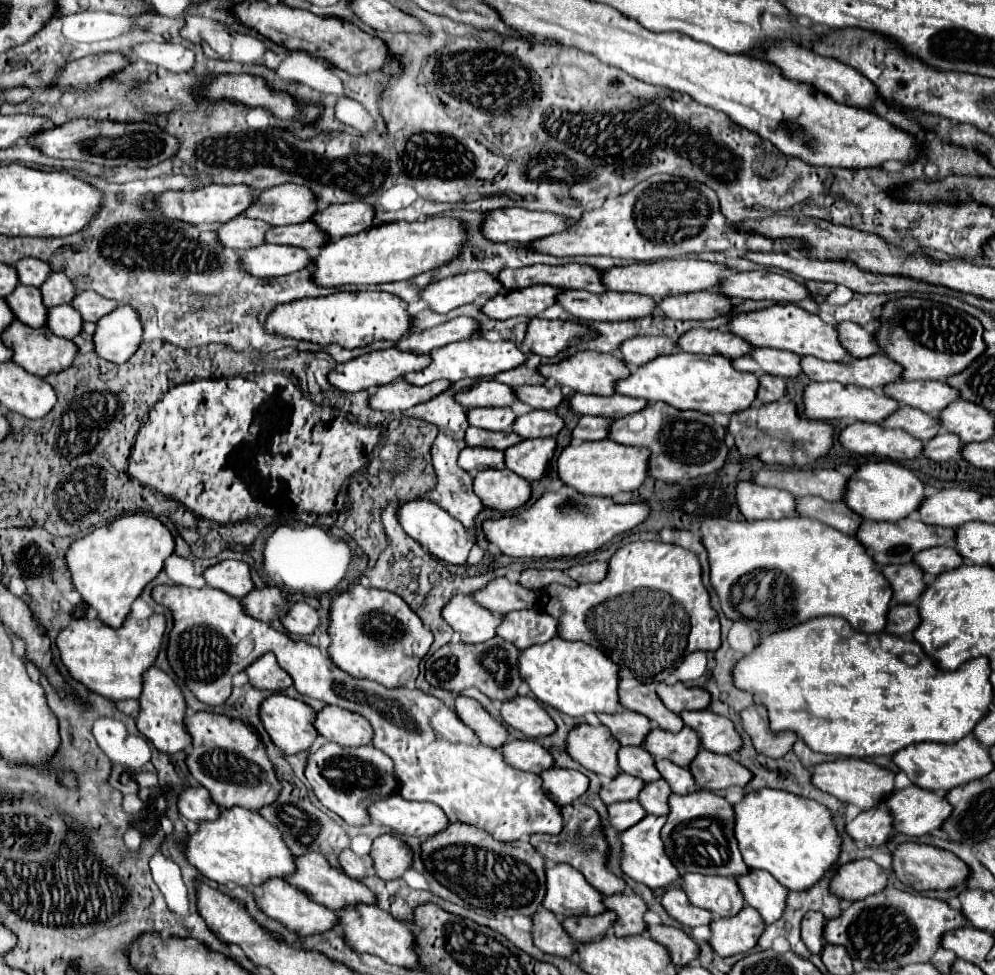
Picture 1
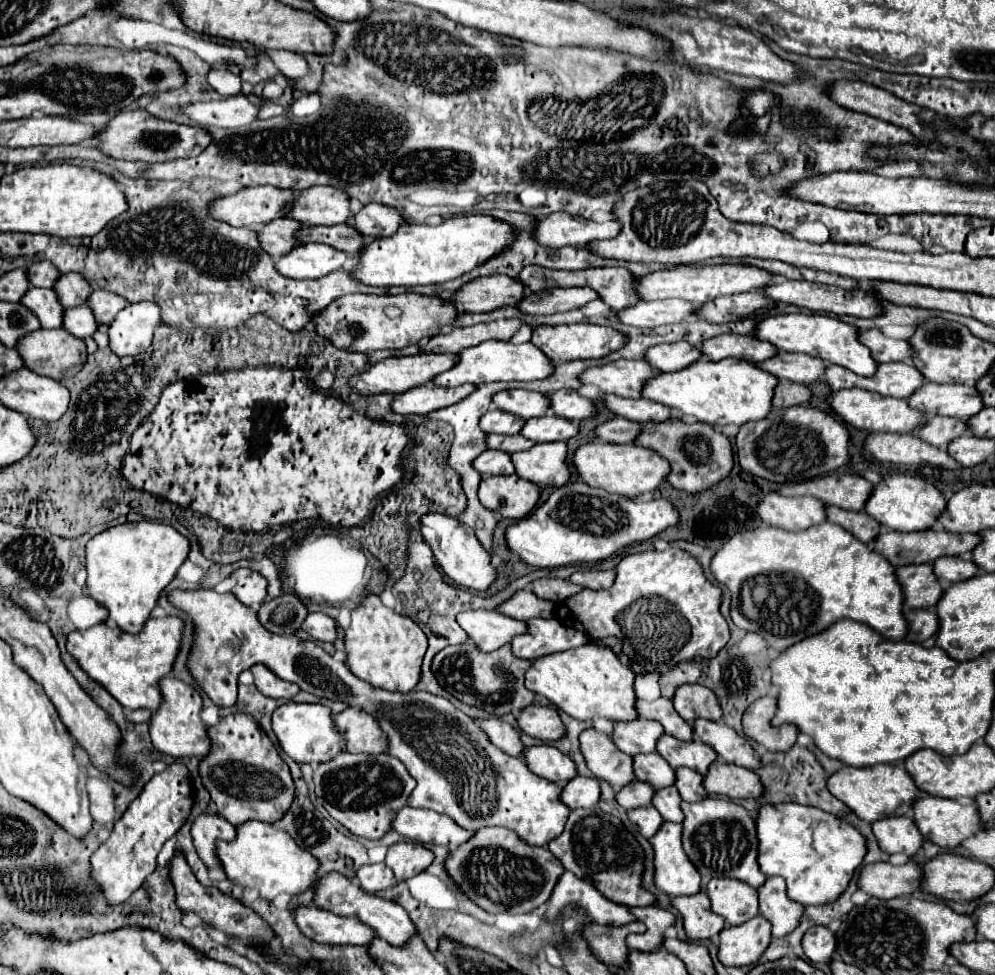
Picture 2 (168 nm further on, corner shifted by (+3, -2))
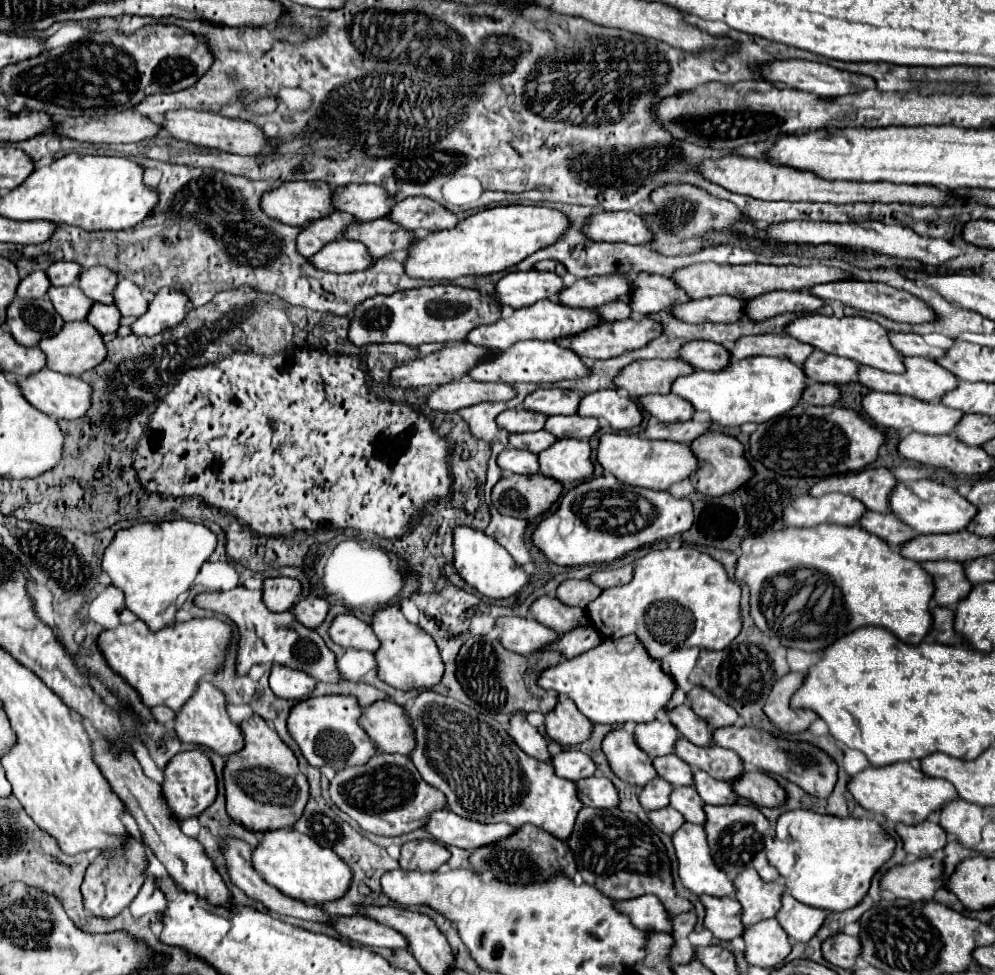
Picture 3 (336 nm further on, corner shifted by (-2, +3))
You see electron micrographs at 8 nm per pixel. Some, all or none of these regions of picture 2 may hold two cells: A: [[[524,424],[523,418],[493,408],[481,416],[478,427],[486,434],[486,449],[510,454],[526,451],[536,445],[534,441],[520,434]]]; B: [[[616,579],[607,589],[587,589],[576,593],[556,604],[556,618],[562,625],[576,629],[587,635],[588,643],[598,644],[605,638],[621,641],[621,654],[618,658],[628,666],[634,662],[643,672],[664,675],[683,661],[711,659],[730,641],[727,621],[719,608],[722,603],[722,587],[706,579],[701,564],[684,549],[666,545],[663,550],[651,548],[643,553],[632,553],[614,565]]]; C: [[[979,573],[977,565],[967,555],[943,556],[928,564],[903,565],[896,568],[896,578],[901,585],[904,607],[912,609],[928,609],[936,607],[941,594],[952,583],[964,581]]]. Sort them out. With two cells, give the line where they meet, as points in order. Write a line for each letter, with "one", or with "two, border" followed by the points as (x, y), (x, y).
A: two, border (486, 434), (491, 432), (519, 434)
B: one
C: two, border (932, 563), (934, 575), (944, 589)

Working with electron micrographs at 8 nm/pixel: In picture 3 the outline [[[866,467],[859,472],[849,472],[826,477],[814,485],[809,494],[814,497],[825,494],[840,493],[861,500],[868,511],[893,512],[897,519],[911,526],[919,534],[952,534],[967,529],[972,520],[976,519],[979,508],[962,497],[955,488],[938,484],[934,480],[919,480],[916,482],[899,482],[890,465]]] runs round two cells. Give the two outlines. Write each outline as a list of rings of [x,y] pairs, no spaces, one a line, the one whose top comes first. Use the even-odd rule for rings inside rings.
[[[890,465],[886,468],[877,466],[823,478],[809,490],[809,494],[814,497],[831,493],[846,494],[861,500],[868,511],[890,512],[890,495],[899,481]]]
[[[934,480],[898,482],[890,495],[890,510],[897,519],[911,526],[919,534],[952,534],[967,529],[976,519],[979,508],[962,497],[955,488]]]

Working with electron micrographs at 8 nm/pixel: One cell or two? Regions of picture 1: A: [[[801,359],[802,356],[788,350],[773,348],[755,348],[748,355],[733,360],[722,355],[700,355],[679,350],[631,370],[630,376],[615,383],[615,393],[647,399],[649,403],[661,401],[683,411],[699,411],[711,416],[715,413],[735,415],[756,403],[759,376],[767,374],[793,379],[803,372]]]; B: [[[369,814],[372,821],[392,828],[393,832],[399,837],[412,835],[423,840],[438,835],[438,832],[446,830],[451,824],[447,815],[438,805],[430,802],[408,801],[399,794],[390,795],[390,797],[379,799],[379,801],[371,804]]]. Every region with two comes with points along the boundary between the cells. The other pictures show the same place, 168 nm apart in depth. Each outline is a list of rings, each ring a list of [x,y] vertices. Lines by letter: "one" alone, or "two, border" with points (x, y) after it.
A: two, border (732, 360), (732, 364), (739, 370), (753, 372), (758, 376)
B: one

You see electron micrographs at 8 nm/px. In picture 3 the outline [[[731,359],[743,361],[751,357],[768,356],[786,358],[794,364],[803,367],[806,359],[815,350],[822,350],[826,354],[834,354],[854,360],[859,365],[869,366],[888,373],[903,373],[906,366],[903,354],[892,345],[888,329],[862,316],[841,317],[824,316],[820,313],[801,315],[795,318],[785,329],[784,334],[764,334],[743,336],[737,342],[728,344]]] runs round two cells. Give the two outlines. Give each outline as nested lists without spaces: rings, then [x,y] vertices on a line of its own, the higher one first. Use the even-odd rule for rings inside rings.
[[[820,313],[801,315],[795,318],[785,329],[785,333],[796,338],[799,342],[814,347],[815,350],[822,350],[826,354],[834,354],[854,360],[859,365],[869,366],[888,373],[903,373],[906,366],[903,362],[903,354],[892,345],[888,329],[862,316],[841,317],[824,316]]]
[[[786,333],[743,336],[737,342],[728,344],[728,347],[731,359],[735,361],[768,356],[786,358],[800,367],[803,367],[806,359],[814,352],[814,347],[805,342],[799,342]]]

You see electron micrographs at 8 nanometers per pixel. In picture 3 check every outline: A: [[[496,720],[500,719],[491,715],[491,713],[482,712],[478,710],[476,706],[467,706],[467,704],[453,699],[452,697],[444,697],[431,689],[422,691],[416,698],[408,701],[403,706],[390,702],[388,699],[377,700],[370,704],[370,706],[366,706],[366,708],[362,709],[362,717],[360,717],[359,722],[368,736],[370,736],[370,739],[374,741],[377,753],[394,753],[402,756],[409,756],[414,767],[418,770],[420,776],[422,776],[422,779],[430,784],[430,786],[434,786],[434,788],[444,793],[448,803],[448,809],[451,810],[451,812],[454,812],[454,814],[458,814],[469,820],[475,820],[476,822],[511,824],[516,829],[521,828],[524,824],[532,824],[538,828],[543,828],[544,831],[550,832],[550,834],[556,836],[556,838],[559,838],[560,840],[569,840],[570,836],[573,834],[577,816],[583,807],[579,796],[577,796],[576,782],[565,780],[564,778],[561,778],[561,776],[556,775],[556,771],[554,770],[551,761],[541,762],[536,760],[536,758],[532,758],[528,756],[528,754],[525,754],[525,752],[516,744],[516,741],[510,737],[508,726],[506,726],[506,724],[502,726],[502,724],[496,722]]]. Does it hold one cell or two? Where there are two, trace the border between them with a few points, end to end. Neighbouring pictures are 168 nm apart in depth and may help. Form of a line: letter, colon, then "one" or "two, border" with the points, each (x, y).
A: two, border (405, 705), (409, 724), (413, 729), (415, 737), (415, 745), (409, 752), (409, 755)

